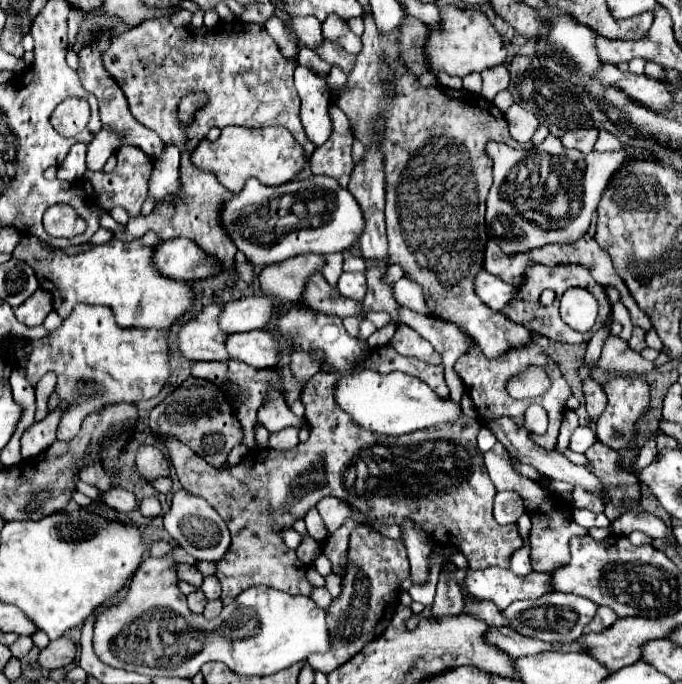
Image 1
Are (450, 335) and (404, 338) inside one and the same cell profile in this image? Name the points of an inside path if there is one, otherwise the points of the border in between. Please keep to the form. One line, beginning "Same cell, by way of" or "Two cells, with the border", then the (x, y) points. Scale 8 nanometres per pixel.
Two cells, with the border (401, 323), (410, 326), (420, 336), (428, 340), (434, 347), (434, 350), (442, 357), (443, 363)

